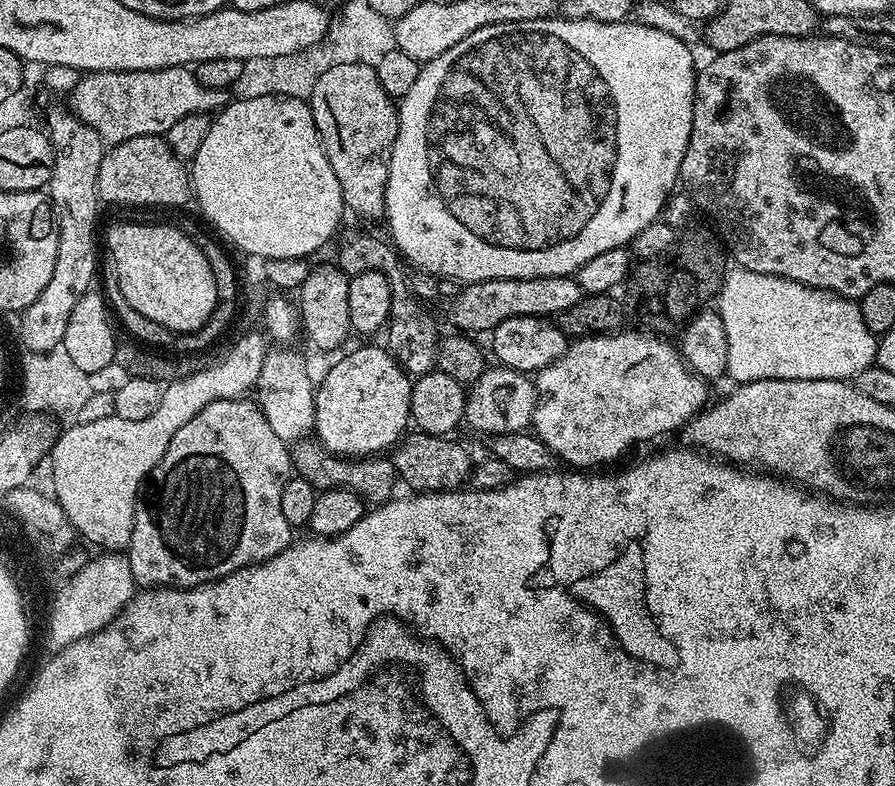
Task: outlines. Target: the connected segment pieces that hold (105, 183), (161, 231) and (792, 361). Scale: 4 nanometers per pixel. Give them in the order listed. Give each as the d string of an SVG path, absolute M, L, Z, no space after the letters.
M143 136L130 138L121 144L111 145L102 158L102 166L98 166L98 186L96 195L108 204L137 204L140 208L160 208L165 204L172 208L175 204L184 204L193 195L190 183L190 172L185 161L172 152L164 136Z
M116 224L108 232L107 255L114 258L118 284L130 304L150 322L170 331L194 333L203 329L218 300L210 262L195 239L168 224Z
M737 267L736 272L729 271L724 277L724 284L718 293L718 311L722 318L722 326L726 326L726 342L728 343L728 370L727 375L733 376L736 382L748 384L751 380L847 380L851 381L862 370L873 367L876 358L878 338L862 322L862 310L859 303L848 299L847 296L838 296L834 292L827 292L821 288L812 288L808 284L799 284L781 276L747 272L745 268Z

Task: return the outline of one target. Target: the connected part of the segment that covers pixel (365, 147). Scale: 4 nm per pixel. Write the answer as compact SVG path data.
M364 63L340 64L330 67L318 78L308 105L314 114L320 140L326 150L330 166L342 186L345 207L364 218L378 218L385 215L385 190L388 188L389 162L393 144L397 140L399 111L393 97L386 94L378 81L375 67Z

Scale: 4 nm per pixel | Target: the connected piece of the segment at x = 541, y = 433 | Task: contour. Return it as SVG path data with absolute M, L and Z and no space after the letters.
M644 332L597 334L573 339L568 348L550 366L535 373L536 409L531 431L552 451L553 457L565 460L576 470L592 470L595 464L616 460L631 444L652 440L667 432L683 429L688 421L704 411L709 403L709 385L684 363L679 351L656 336Z

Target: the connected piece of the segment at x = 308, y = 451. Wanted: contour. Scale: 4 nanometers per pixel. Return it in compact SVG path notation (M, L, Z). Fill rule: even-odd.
M305 438L291 445L292 462L295 475L301 476L310 486L317 490L341 488L358 495L368 506L379 506L393 499L392 492L398 485L396 467L387 455L377 454L363 458L335 456L329 448L324 447L316 438Z

